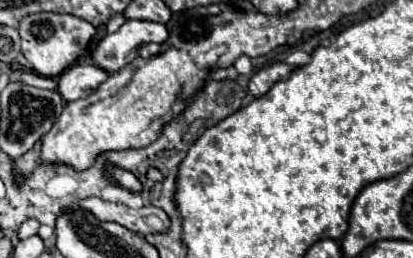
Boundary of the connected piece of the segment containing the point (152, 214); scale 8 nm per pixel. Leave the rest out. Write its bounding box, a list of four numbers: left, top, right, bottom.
[70,198,170,236]

